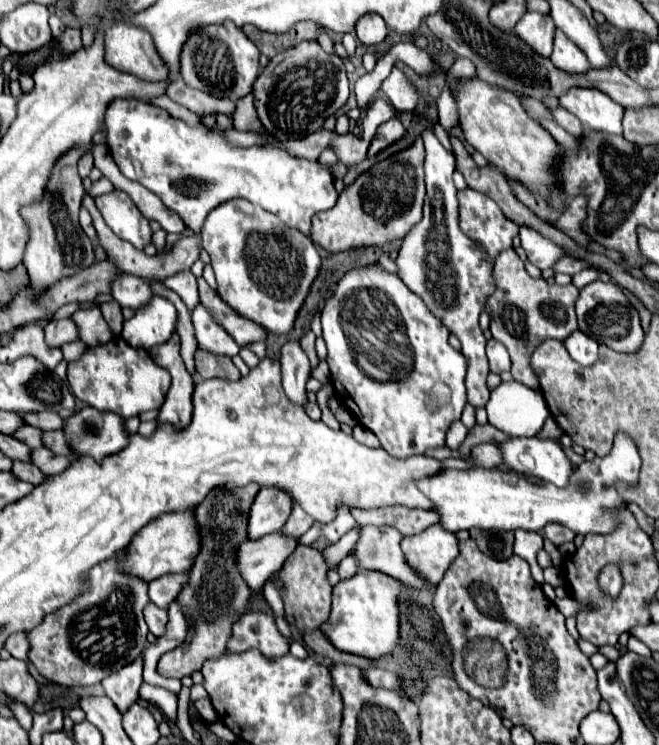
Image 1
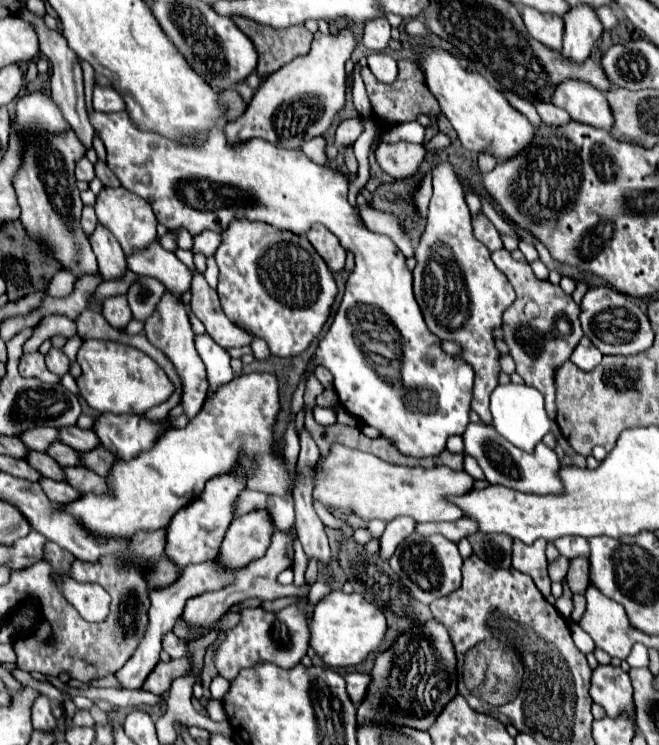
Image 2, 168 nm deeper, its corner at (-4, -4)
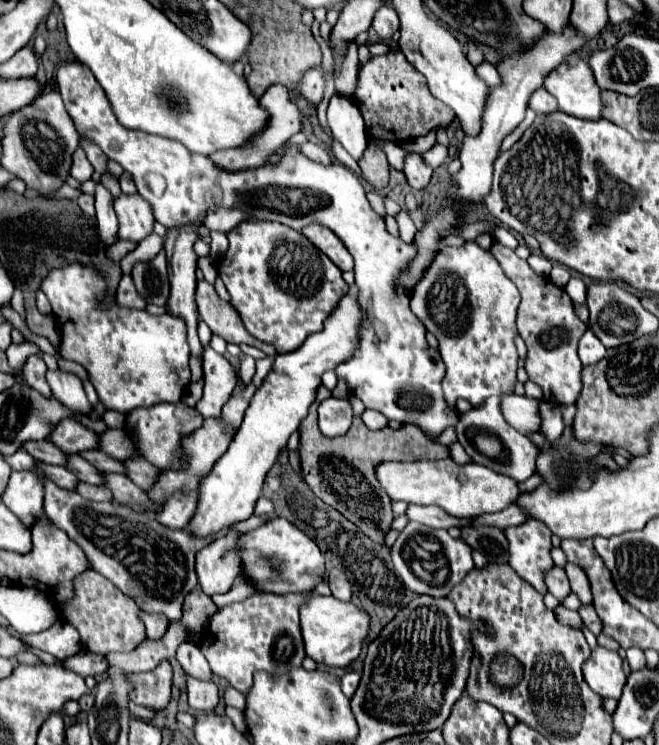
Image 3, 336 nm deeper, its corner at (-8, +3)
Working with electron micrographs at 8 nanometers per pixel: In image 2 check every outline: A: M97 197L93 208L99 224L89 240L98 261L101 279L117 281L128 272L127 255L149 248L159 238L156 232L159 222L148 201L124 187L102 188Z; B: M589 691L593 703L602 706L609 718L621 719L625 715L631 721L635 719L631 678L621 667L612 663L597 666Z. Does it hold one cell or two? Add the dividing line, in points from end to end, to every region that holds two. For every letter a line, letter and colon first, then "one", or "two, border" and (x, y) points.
A: two, border (99, 223), (114, 237), (126, 255)
B: one

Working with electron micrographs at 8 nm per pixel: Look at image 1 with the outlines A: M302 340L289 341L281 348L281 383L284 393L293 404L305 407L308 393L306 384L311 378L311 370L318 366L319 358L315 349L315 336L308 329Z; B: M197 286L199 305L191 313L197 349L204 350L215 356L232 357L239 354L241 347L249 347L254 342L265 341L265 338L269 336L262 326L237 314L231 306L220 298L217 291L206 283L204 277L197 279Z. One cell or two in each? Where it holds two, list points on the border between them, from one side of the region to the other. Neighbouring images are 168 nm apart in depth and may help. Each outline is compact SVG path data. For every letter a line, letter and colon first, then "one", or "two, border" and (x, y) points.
A: two, border (299, 342), (299, 346), (308, 358), (311, 369)
B: two, border (199, 304), (201, 303), (212, 314), (214, 320), (240, 347)

